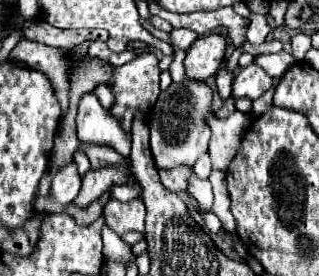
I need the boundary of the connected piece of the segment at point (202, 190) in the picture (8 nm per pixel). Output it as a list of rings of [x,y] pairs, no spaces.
[[[193,175],[187,191],[199,201],[201,209],[209,211],[213,207],[213,191],[211,191],[211,183],[209,181],[203,181],[203,179],[199,179],[199,177]]]

